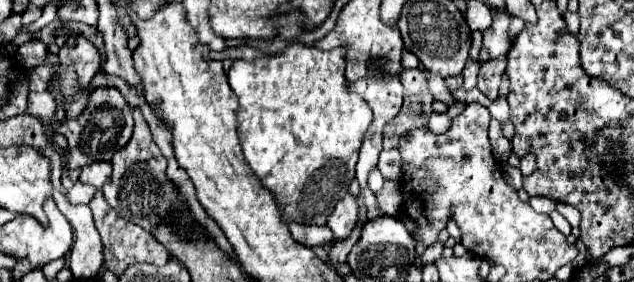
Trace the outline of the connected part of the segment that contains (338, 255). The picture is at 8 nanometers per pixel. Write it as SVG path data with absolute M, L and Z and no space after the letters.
M356 223L356 229L352 229L352 233L350 233L346 239L338 241L338 243L330 249L330 259L332 259L332 263L344 263L344 261L346 261L350 249L352 249L352 247L358 243L358 239L360 239L360 231L362 231L362 225Z

